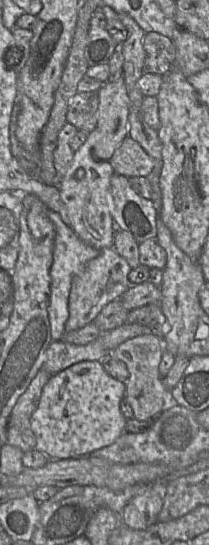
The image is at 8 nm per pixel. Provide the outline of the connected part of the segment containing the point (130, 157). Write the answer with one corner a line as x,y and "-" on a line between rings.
129,135
119,144
111,157
114,172
125,177
147,177
155,161
143,147

